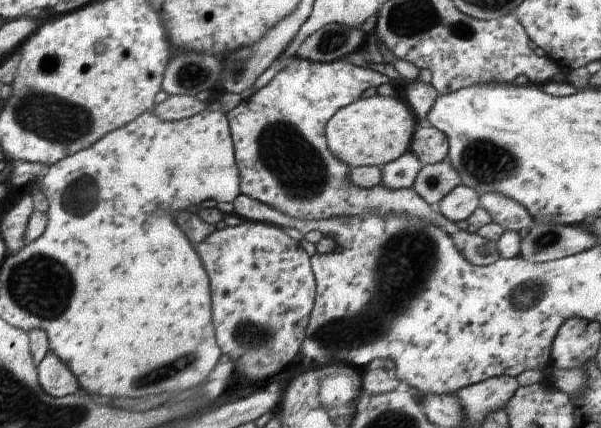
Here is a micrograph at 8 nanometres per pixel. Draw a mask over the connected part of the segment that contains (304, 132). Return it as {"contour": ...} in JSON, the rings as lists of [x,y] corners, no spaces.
{"contour":[[[297,56],[289,58],[285,69],[226,114],[239,169],[240,193],[278,209],[287,217],[305,221],[357,217],[363,213],[405,219],[417,217],[419,221],[429,221],[443,229],[471,265],[487,266],[497,261],[501,257],[497,242],[460,229],[417,195],[412,187],[387,189],[382,184],[371,189],[355,187],[349,181],[351,167],[339,161],[327,147],[325,126],[331,117],[363,97],[366,89],[391,83],[389,79],[372,68],[352,64],[347,57],[331,63]]]}

